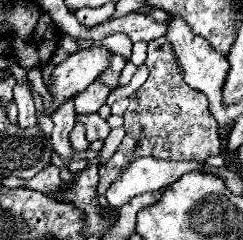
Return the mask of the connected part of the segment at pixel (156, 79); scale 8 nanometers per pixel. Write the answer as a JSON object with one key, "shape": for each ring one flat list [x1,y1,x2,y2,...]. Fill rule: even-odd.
{"shape":[[156,38,156,40,148,42,146,66,150,70,150,76,130,96,130,106,124,112,126,136,124,136,122,144,118,146,116,154,100,166,100,182,98,182,100,194,104,194,104,188,108,188,108,184,112,184,112,180,116,180,116,172,120,172,120,168,124,168,124,164,128,164,128,160,132,160,136,156,154,156,154,158,164,158,164,160,198,160,202,164,202,162,206,162,206,158,218,156,222,150,222,140,218,136,218,124,208,110,208,98,184,82,184,74,176,60,176,54,172,52,172,46,164,38]]}

